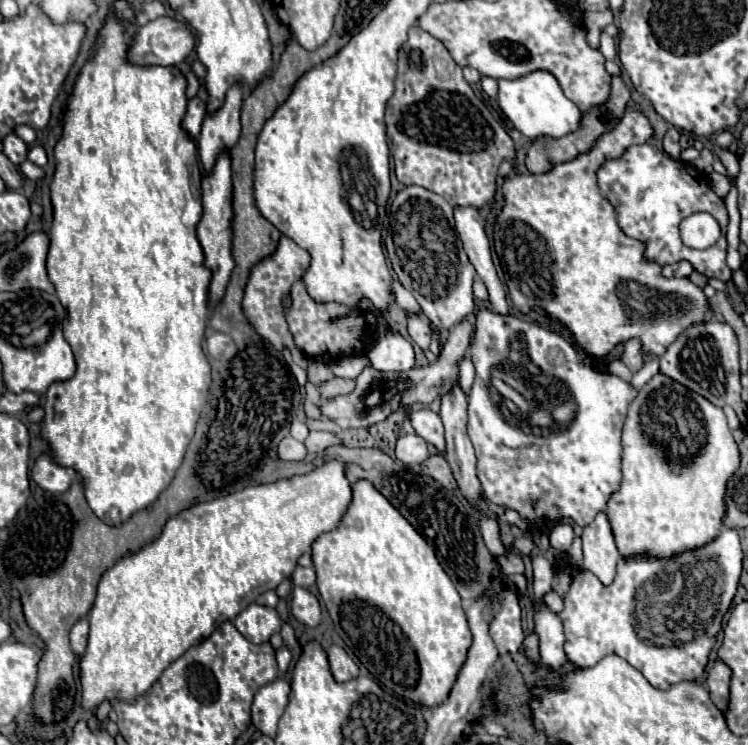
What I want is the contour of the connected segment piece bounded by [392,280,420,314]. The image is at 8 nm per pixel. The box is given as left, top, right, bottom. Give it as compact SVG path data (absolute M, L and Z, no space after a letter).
M392 280L392 296L396 300L396 304L402 308L402 310L408 310L408 312L420 312L420 306L416 302L416 298L398 282L398 280Z

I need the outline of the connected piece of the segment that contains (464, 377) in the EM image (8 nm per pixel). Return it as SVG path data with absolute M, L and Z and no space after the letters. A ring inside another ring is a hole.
M464 358L460 362L460 388L464 388L464 394L470 394L472 388L472 380L474 380L474 366L468 358Z

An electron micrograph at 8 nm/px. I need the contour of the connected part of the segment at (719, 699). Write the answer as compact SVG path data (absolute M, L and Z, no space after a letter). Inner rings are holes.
M716 660L712 670L708 672L708 678L706 678L710 698L716 704L716 708L720 708L720 710L726 710L726 706L728 706L730 676L732 676L732 670L728 668L728 664L724 664L722 660Z

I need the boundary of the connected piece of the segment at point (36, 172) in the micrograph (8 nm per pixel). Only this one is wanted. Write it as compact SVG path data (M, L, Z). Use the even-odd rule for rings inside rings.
M26 160L24 164L20 164L20 172L22 172L24 178L30 178L30 180L38 180L38 178L44 176L44 170L38 168L36 164L32 164L30 160Z

